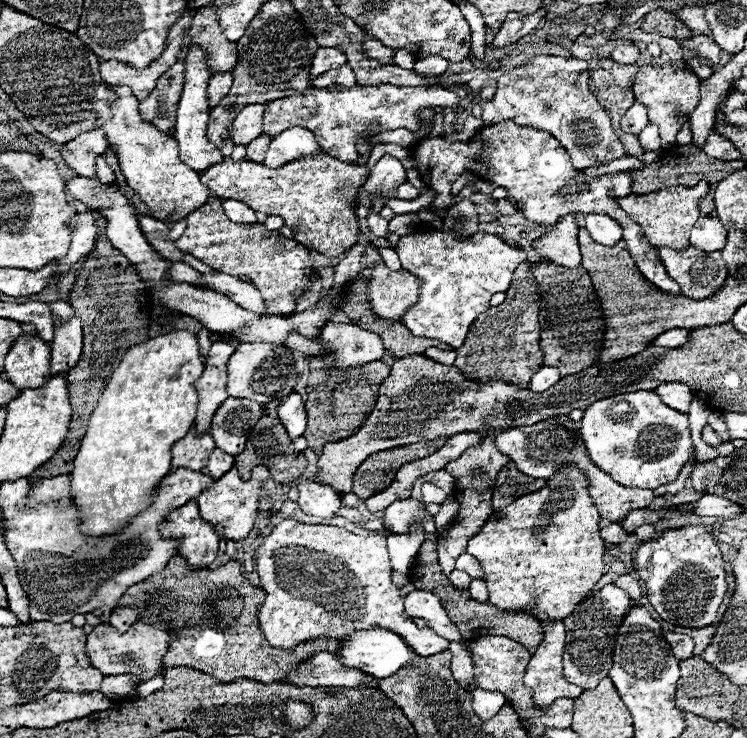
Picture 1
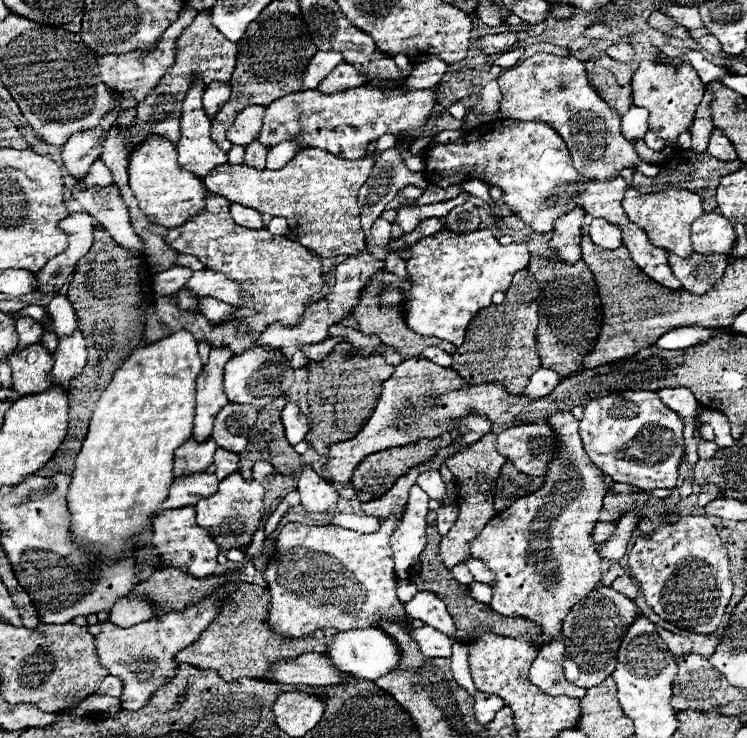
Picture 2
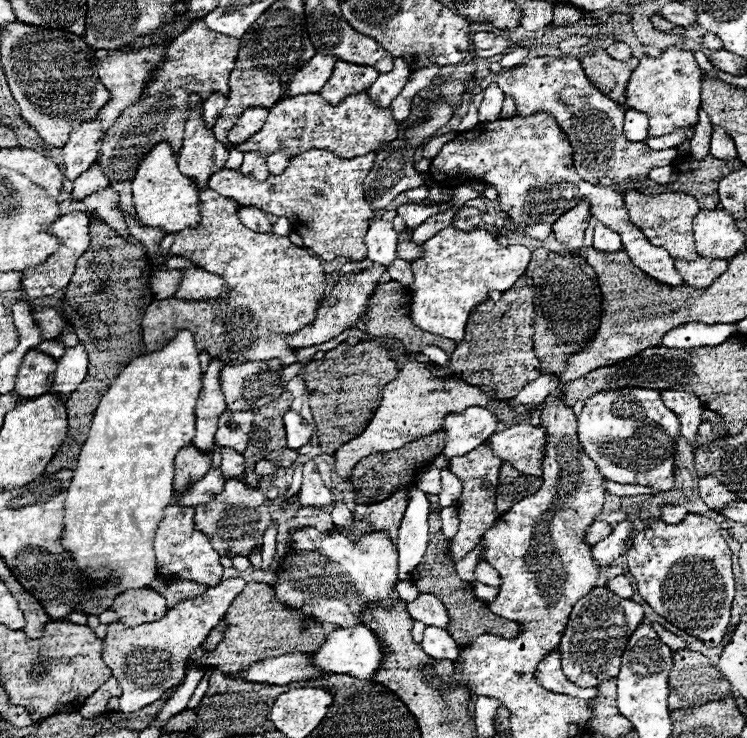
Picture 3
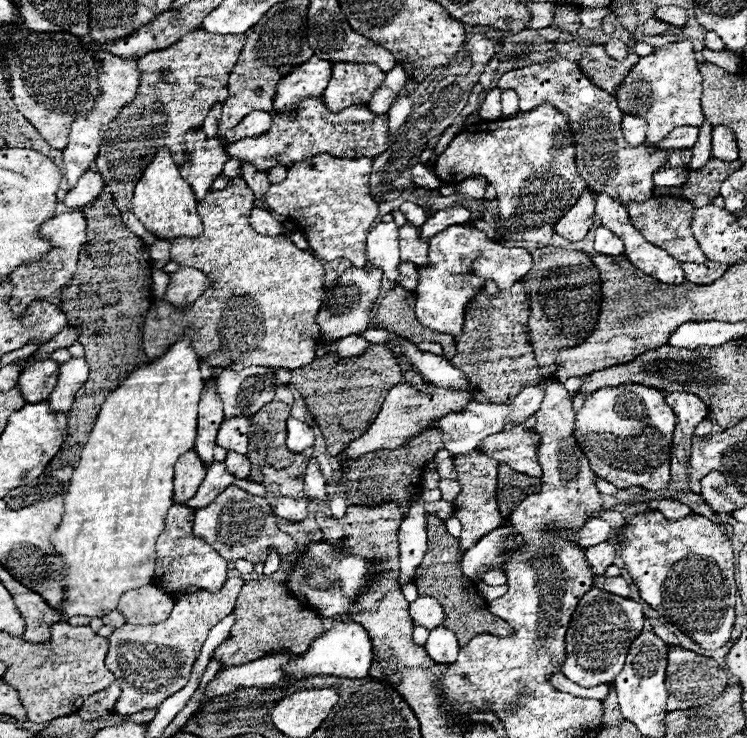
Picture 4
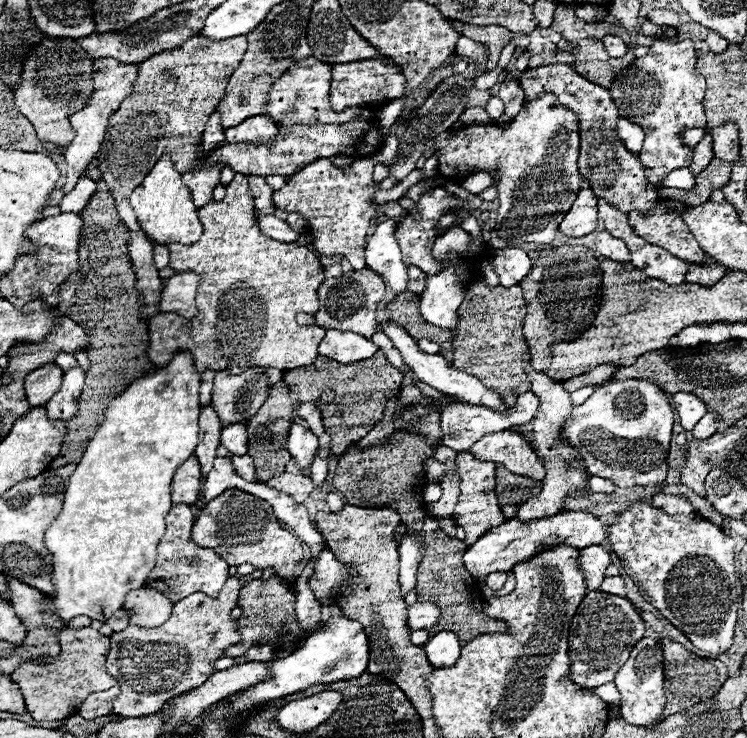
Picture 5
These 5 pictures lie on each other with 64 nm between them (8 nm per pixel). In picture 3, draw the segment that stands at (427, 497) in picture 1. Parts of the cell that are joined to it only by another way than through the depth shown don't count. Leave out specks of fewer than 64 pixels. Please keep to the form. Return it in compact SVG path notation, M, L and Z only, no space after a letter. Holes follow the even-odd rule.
M428 466L420 476L416 486L426 494L440 494L440 470L436 466Z

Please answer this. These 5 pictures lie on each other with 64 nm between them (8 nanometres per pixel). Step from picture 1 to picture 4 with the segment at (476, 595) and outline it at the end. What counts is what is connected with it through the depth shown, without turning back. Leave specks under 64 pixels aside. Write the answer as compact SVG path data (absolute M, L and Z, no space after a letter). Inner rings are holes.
M478 582L476 587L478 592L480 592L480 596L482 596L484 600L488 600L488 602L504 596L506 590L508 590L508 584L504 584L504 586L488 586L483 582Z

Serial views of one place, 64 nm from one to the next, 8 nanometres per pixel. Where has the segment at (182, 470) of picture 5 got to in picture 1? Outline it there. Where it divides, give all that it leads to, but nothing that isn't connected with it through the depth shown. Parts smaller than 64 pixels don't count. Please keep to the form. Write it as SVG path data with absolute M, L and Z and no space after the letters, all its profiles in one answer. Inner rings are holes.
M192 428L180 442L172 448L172 470L188 468L188 470L202 470L208 462L208 454L216 448L210 434L196 434Z

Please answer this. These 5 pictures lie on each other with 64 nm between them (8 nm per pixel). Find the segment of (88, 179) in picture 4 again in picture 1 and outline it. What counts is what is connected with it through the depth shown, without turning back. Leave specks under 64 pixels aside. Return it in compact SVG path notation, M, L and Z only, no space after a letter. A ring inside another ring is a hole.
M104 156L96 158L96 180L100 180L102 184L112 184L114 182L114 170L106 164Z

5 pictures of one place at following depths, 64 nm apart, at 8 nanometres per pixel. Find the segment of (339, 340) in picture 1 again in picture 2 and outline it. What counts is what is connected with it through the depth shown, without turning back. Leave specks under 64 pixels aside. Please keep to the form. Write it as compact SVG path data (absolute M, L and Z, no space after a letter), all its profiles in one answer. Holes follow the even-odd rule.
M336 324L330 328L330 336L340 336L344 342L352 344L356 348L356 352L360 352L362 356L370 356L370 352L380 352L382 350L382 342L380 338L376 336L366 336L354 328L348 328L348 326L342 326L342 324Z

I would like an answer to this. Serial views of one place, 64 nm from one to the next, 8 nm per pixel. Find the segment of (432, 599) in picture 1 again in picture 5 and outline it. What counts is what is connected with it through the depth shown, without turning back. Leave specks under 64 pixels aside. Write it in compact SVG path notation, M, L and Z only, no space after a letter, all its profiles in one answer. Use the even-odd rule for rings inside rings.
M416 602L412 606L408 606L408 630L422 630L422 628L430 628L434 626L434 622L438 622L440 610L436 606L432 606L432 602Z

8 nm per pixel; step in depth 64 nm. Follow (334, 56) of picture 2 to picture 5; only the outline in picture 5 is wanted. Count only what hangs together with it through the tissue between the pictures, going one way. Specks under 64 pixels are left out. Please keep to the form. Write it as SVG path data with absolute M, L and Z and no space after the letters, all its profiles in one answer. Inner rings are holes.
M314 56L302 58L300 62L292 64L270 88L266 98L264 116L268 116L278 126L294 126L294 124L344 124L356 118L374 120L370 108L366 106L352 106L342 112L334 112L330 106L330 82L332 82L332 66L326 62L316 60Z

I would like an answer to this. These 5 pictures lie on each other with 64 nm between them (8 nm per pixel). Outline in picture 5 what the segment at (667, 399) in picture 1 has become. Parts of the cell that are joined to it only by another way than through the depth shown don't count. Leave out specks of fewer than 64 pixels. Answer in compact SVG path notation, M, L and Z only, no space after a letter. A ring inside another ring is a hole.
M686 392L674 394L674 408L680 416L680 424L684 430L692 430L700 422L700 418L708 412L706 404L700 398Z

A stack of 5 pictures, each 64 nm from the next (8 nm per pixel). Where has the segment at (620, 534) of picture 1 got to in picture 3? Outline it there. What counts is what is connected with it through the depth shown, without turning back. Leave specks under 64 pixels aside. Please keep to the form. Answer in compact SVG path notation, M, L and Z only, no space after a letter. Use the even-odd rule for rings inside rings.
M594 520L594 522L588 526L588 530L586 530L586 534L584 534L584 540L586 540L586 544L594 546L594 544L600 542L602 538L606 538L610 532L612 532L612 526L610 526L608 522Z

